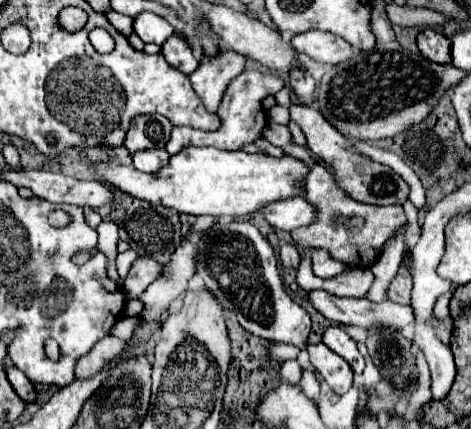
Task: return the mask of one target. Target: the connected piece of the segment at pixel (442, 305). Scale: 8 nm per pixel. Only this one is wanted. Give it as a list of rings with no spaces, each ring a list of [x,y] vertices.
[[[446,291],[444,295],[440,295],[440,299],[436,299],[434,313],[436,313],[436,317],[438,317],[440,321],[450,315],[450,313],[448,313],[448,303],[450,303],[450,299],[452,299],[452,291]]]

